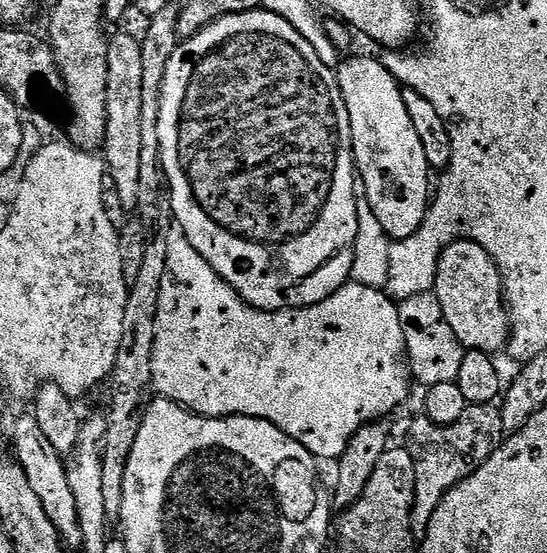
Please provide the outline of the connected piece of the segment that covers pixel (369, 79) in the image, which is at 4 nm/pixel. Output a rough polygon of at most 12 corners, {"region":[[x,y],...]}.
{"region":[[385,62],[338,76],[362,188],[389,238],[422,227],[430,166]]}

